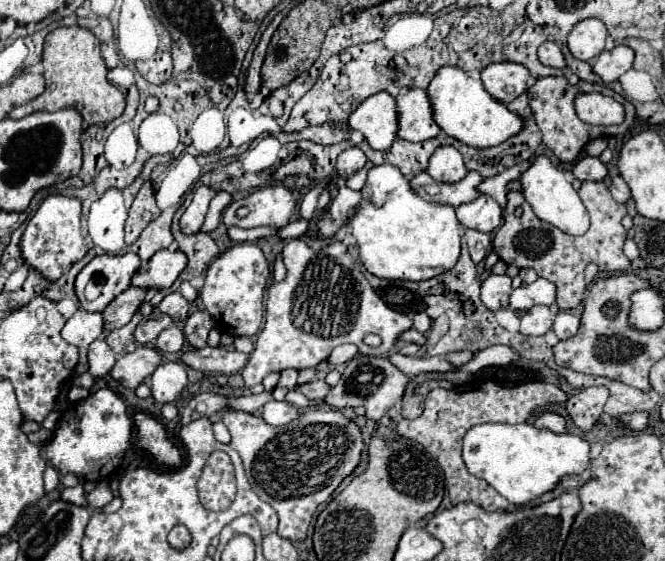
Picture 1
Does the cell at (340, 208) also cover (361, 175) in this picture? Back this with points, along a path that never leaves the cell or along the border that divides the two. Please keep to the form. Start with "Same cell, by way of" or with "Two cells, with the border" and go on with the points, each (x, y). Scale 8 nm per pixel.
Two cells, with the border (346, 185), (350, 189), (352, 189), (352, 191), (360, 191)

